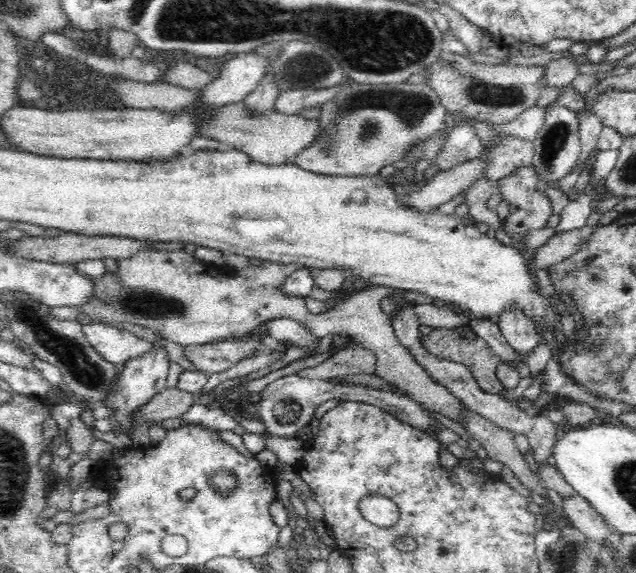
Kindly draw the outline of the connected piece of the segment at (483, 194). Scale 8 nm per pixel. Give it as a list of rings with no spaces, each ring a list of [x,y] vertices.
[[[480,176],[465,193],[465,203],[469,207],[469,215],[474,222],[487,223],[488,233],[494,237],[495,229],[505,231],[503,219],[498,217],[498,212],[488,208],[486,202],[491,195],[497,193],[496,182],[489,180],[486,176]]]

